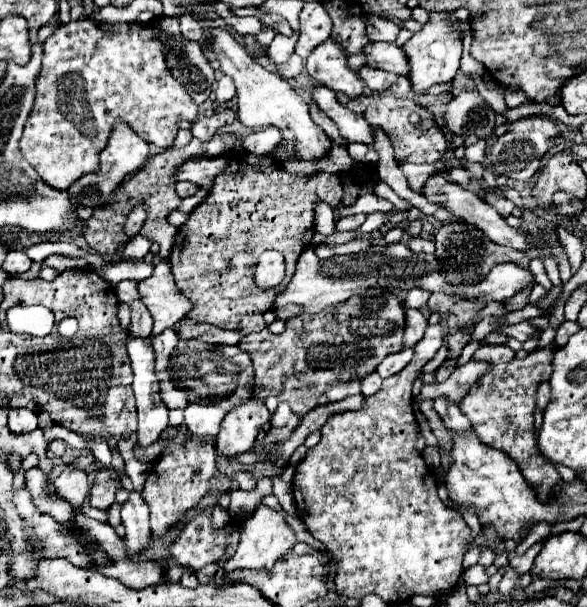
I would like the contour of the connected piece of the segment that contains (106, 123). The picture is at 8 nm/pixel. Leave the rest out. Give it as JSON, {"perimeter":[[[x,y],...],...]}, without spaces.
{"perimeter":[[[82,16],[60,26],[44,42],[42,70],[36,82],[36,100],[24,126],[20,150],[48,186],[56,190],[68,190],[68,186],[82,174],[98,170],[98,154],[106,148],[108,136],[118,120],[126,122],[142,140],[160,148],[174,146],[180,120],[196,120],[198,106],[168,70],[166,54],[170,44],[162,42],[158,34],[180,36],[178,18],[162,16],[162,20],[144,26],[138,22],[98,24],[96,20]]]}

